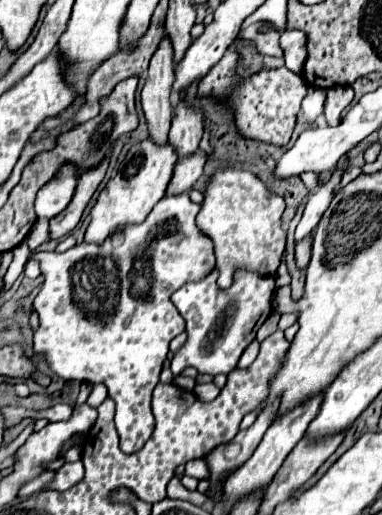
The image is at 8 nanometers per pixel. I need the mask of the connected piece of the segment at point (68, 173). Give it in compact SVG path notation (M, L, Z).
M64 165L56 179L44 185L36 195L36 215L44 219L52 219L68 207L72 201L72 193L76 189L76 177L72 165Z

